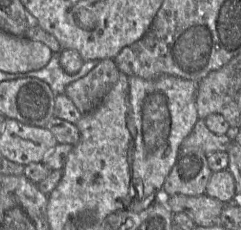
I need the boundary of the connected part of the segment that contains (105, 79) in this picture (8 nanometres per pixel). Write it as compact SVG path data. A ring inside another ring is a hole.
M113 59L100 60L84 77L70 83L64 91L79 112L84 115L96 109L114 84L120 70Z

